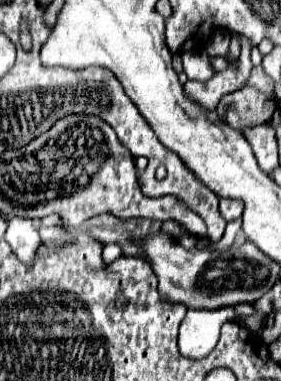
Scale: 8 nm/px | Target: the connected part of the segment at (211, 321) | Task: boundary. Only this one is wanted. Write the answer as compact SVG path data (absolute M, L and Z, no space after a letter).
M232 307L216 311L188 311L179 327L177 343L180 353L190 359L206 357L218 343L220 327L234 317L236 313Z

